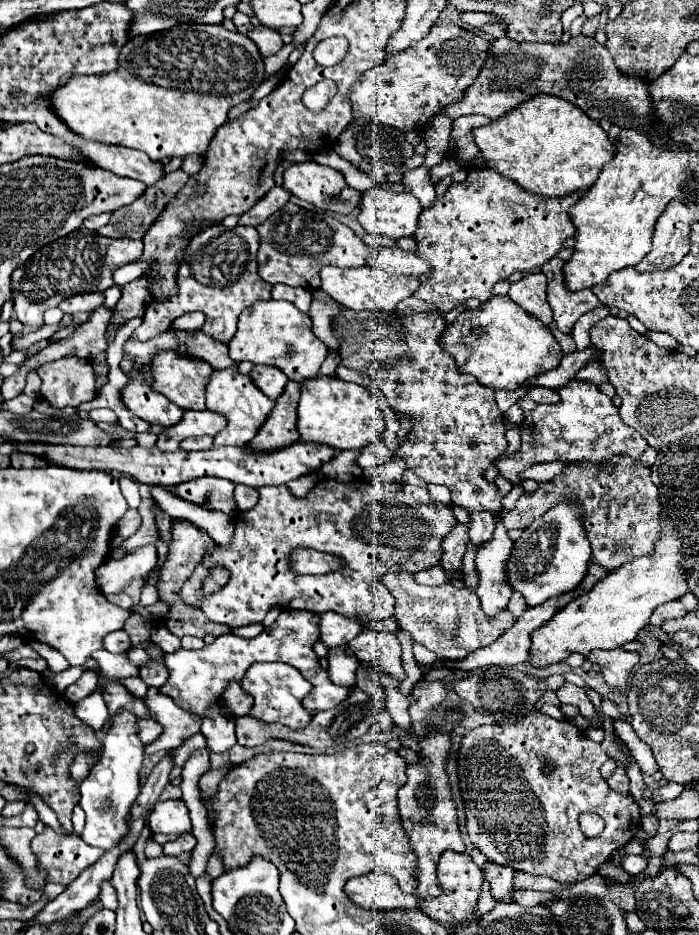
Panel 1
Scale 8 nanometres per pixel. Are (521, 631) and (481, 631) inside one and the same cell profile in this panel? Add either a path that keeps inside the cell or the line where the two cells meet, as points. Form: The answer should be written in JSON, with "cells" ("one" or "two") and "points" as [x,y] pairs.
{"cells":"two","points":[[448,660],[462,661],[462,658],[468,657],[471,653],[494,643],[507,629],[510,629],[510,626],[514,625],[516,619]]}

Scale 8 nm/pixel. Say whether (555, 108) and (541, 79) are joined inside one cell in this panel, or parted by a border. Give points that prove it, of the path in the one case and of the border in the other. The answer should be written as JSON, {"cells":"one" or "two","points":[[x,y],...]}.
{"cells":"two","points":[[523,104],[534,96],[555,96],[569,101],[570,104],[576,105],[583,112]]}

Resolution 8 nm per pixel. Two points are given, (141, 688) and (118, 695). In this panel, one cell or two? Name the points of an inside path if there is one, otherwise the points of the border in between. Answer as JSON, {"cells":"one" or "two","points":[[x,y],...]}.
{"cells":"two","points":[[119,680],[121,682],[121,685],[124,685],[129,690],[129,693],[132,693],[134,696],[144,698]]}

